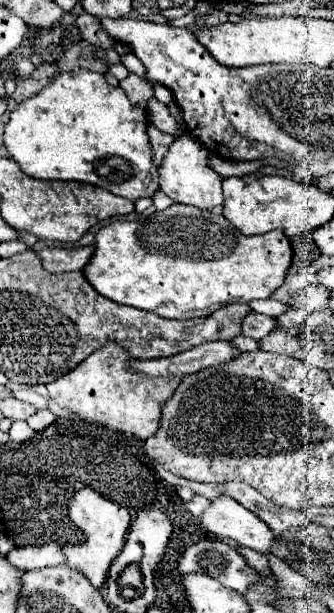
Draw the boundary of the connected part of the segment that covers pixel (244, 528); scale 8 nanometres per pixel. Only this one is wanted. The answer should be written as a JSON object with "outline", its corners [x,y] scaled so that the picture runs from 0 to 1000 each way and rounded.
{"outline":[[[686,809],[644,812],[602,838],[602,855],[632,871],[656,878],[686,874],[769,900],[805,900],[823,874],[787,848],[775,848],[757,835]]]}

